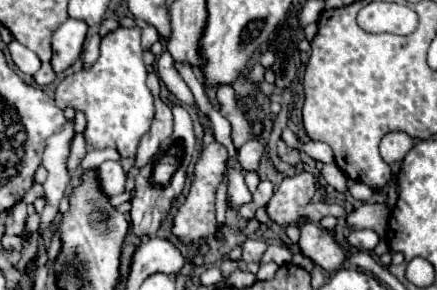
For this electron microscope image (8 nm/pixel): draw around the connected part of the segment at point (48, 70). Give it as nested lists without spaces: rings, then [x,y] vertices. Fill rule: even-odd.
[[[44,63],[42,69],[34,75],[34,81],[36,81],[38,85],[48,85],[48,83],[54,81],[54,77],[56,77],[56,73],[54,73],[52,65],[50,65],[50,63]]]

